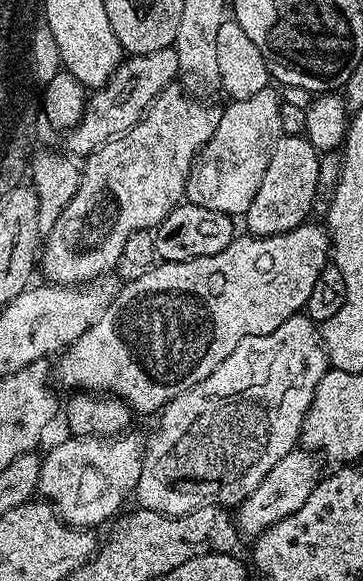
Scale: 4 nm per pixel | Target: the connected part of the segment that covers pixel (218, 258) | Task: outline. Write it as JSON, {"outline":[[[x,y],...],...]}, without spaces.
{"outline":[[[308,220],[303,225],[293,228],[289,232],[281,232],[277,236],[265,236],[264,238],[236,236],[229,245],[221,248],[221,252],[217,252],[213,256],[201,256],[184,262],[160,261],[151,269],[136,273],[132,277],[135,278],[132,282],[127,282],[124,286],[122,283],[116,289],[114,300],[103,309],[99,319],[85,332],[81,332],[81,336],[77,336],[75,342],[58,355],[59,363],[53,366],[54,381],[56,378],[61,385],[68,386],[68,391],[71,392],[102,392],[104,395],[114,396],[126,402],[136,415],[151,413],[154,415],[156,412],[162,411],[163,407],[174,398],[181,396],[181,392],[193,388],[193,384],[201,384],[201,380],[205,380],[205,376],[209,376],[209,372],[213,372],[213,368],[217,368],[217,364],[221,364],[221,360],[225,360],[225,356],[229,356],[229,352],[233,352],[233,348],[237,348],[237,344],[241,344],[241,340],[245,340],[248,336],[271,334],[277,328],[281,328],[281,324],[285,324],[285,320],[300,313],[306,307],[309,292],[313,292],[313,284],[317,284],[317,276],[321,276],[323,269],[328,266],[332,250],[331,235],[328,234],[326,225],[319,223],[318,226],[315,220]]]}

